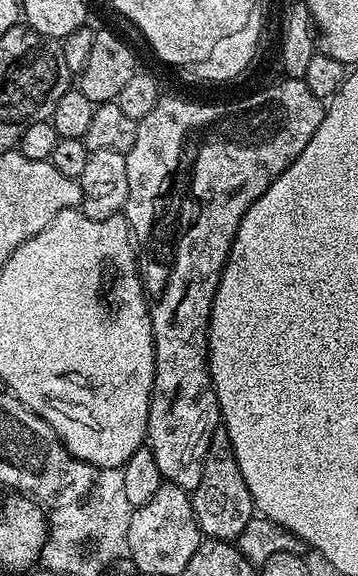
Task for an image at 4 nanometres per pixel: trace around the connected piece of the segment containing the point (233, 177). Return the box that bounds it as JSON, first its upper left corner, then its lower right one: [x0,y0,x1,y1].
[123,79,325,491]

